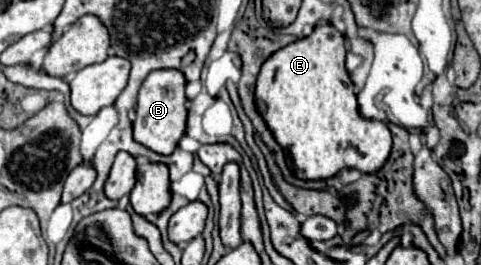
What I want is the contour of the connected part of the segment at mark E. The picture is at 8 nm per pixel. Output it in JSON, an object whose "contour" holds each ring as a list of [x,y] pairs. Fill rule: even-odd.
{"contour":[[[321,25],[321,27],[315,27],[313,33],[305,39],[299,39],[287,47],[283,47],[281,51],[275,51],[261,67],[261,75],[257,77],[257,91],[255,91],[255,107],[257,111],[261,113],[267,129],[273,133],[275,141],[281,145],[281,149],[287,153],[289,157],[289,163],[291,163],[291,169],[295,173],[295,177],[299,179],[305,179],[305,181],[319,181],[319,179],[329,179],[329,177],[335,177],[341,169],[357,169],[361,173],[377,173],[385,161],[389,159],[389,153],[391,153],[391,133],[389,133],[389,127],[381,121],[371,121],[371,119],[365,119],[361,117],[361,113],[357,111],[357,97],[355,97],[355,89],[353,89],[353,83],[349,79],[349,73],[345,71],[345,39],[341,37],[341,33],[333,27],[333,25]]]}

